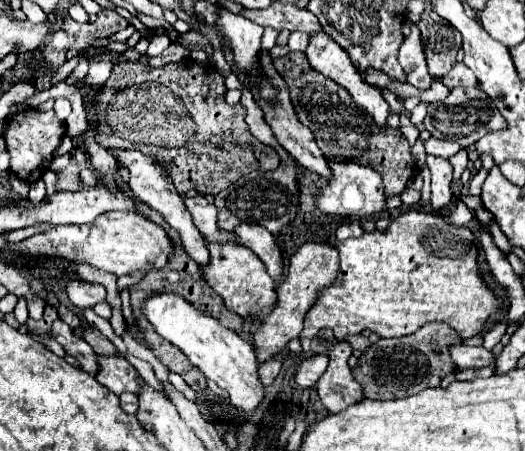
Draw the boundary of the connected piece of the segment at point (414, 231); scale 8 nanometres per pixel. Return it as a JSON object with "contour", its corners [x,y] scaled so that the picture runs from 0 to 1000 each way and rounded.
{"contour":[[[800,466],[766,470],[731,514],[712,510],[686,528],[632,541],[648,559],[648,608],[632,639],[610,647],[602,674],[583,696],[579,732],[571,741],[575,776],[587,776],[594,745],[602,745],[602,736],[613,727],[632,727],[644,754],[690,741],[697,727],[720,736],[728,749],[747,749],[785,741],[800,723],[827,710],[846,710],[869,727],[880,749],[899,749],[918,741],[930,710],[937,714],[937,705],[945,705],[960,678],[960,665],[945,656],[914,612],[910,545],[903,541],[903,519],[895,506],[850,497],[850,488],[834,475],[811,475]]]}

